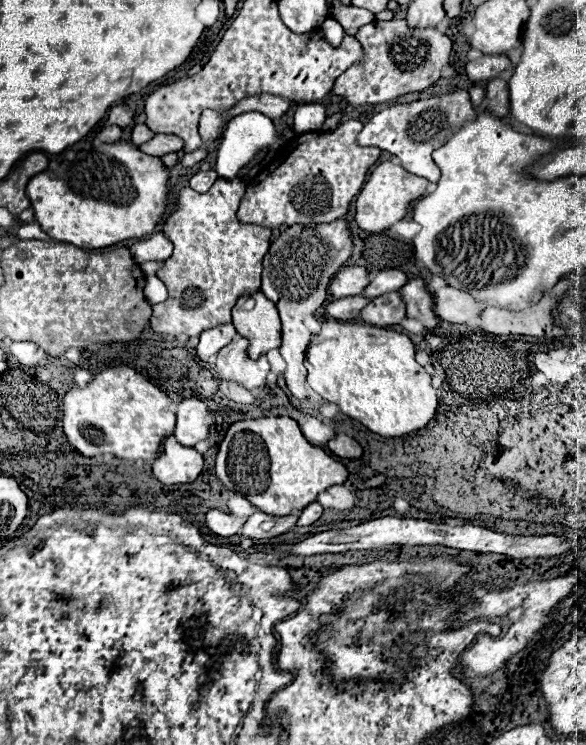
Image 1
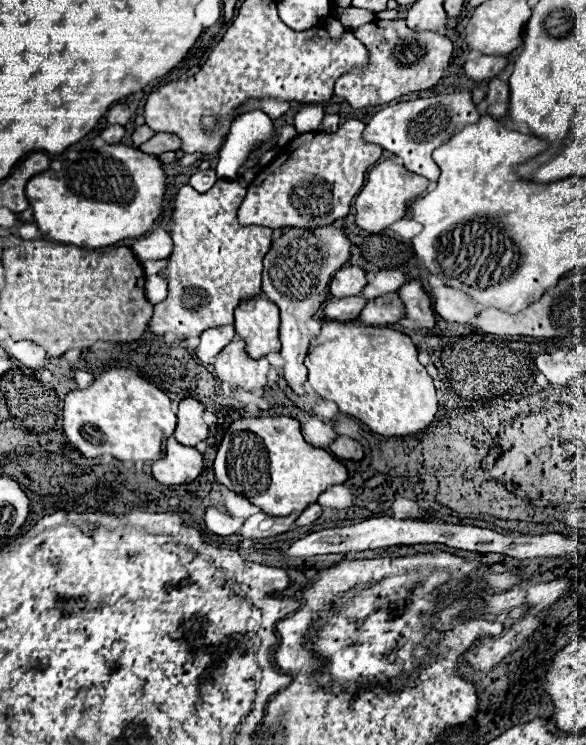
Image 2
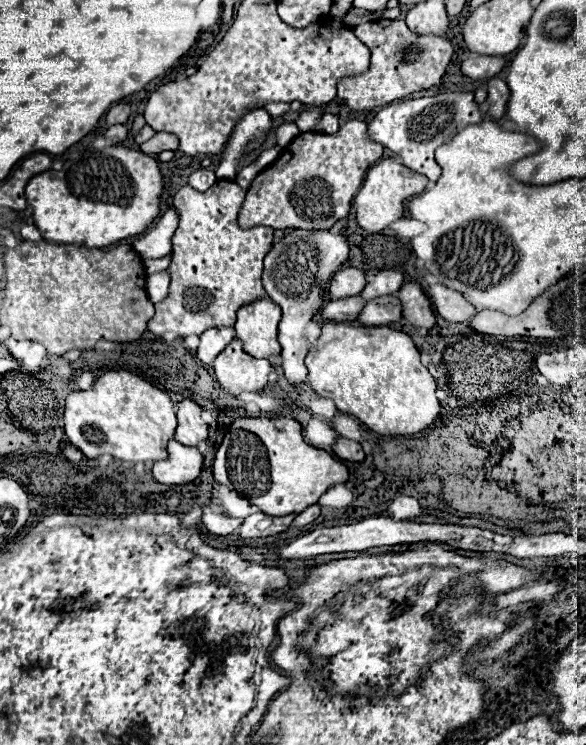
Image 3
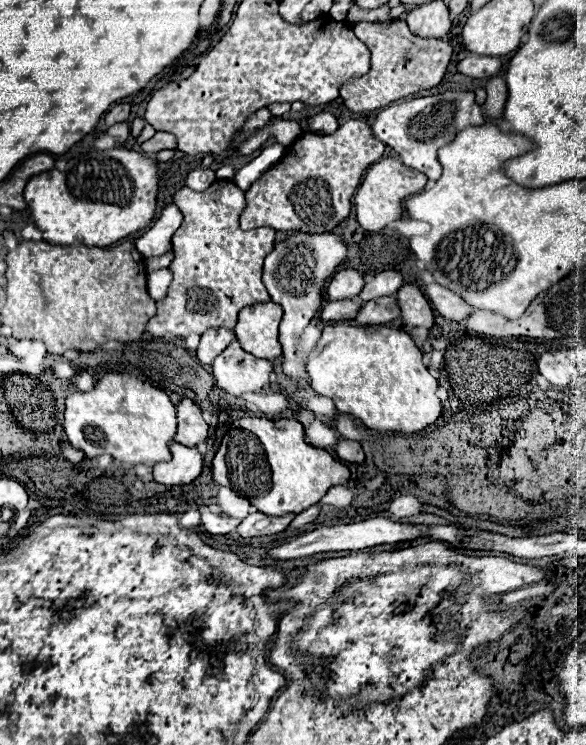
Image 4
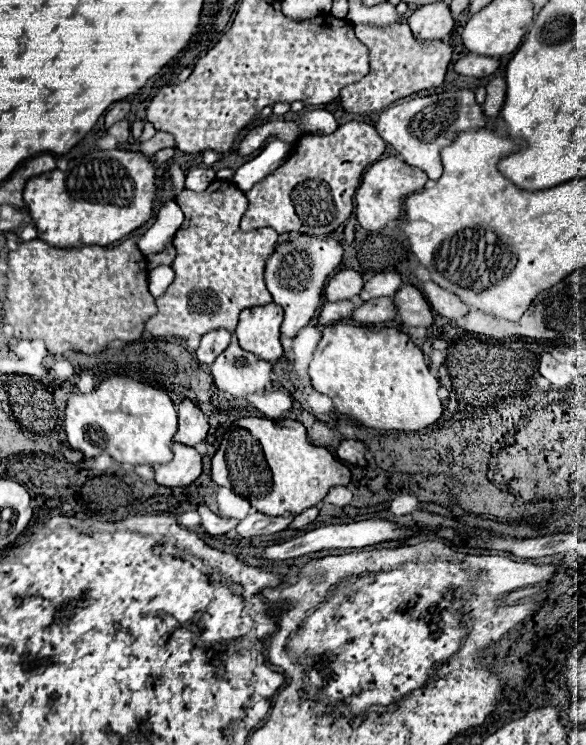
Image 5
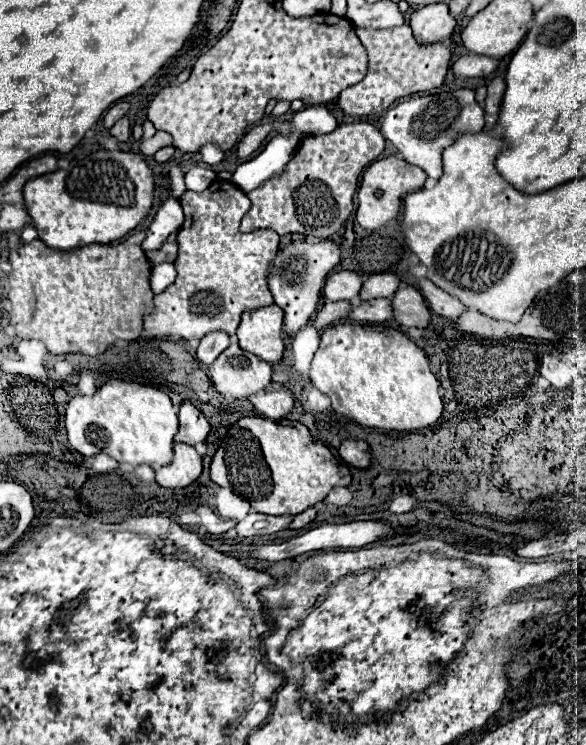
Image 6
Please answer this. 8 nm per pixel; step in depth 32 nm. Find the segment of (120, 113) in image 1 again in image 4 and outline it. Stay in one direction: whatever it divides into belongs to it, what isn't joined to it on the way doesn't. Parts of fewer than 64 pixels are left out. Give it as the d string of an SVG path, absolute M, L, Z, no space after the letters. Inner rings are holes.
M116 104L108 114L106 114L106 126L112 126L116 122L124 122L130 114L130 104Z

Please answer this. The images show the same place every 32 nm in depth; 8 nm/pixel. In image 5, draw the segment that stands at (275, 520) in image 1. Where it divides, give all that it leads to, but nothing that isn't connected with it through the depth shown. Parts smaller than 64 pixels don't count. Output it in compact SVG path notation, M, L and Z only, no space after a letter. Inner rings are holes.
M252 512L248 514L238 526L236 532L242 538L250 538L250 536L266 536L266 534L276 534L280 530L286 530L288 524L292 522L292 514L284 514L284 516L266 516L260 512Z

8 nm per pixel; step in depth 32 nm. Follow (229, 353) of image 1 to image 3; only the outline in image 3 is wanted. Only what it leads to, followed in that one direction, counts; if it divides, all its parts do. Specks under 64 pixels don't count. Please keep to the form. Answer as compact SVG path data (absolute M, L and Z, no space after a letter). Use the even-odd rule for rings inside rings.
M234 338L212 364L218 384L230 394L260 392L268 384L272 364L266 358L252 358L242 350L242 342Z

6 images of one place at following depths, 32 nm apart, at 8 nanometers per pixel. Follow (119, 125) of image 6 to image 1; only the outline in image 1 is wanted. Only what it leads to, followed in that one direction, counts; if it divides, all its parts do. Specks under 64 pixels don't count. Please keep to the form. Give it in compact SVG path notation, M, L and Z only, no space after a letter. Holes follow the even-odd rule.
M106 126L106 128L98 134L98 138L100 138L102 142L118 142L120 136L122 136L122 128L118 128L118 126Z

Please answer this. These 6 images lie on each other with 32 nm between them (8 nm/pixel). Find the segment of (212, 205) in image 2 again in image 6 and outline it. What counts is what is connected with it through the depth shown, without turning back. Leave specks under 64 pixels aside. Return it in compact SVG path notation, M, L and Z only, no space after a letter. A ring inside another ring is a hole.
M214 180L212 186L204 192L186 190L180 198L186 220L178 232L178 258L176 270L178 276L164 292L154 296L154 312L144 316L144 330L152 336L180 336L184 340L204 338L210 332L222 330L226 334L236 334L240 326L240 316L248 310L264 308L274 304L272 292L268 290L268 272L272 260L278 254L280 236L272 230L256 230L252 234L242 234L238 230L240 218L250 210L250 200L242 190L238 190L228 180Z

